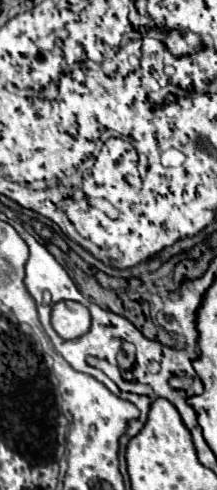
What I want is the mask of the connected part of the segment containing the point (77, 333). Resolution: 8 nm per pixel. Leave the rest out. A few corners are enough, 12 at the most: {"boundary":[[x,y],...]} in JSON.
{"boundary":[[74,301],[52,311],[52,327],[66,341],[90,331],[90,311]]}

